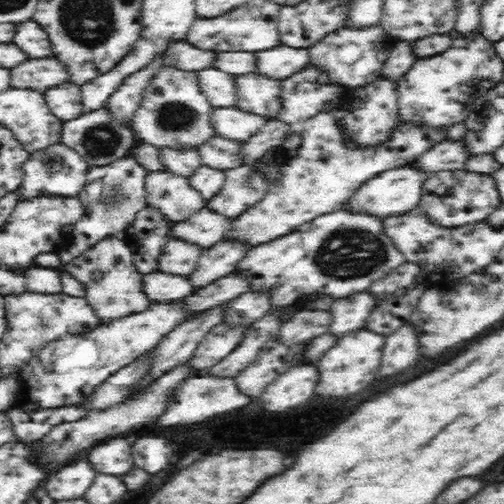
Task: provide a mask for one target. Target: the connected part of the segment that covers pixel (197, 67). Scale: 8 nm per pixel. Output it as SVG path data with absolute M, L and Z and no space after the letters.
M184 40L168 44L161 57L164 65L184 71L202 71L216 66L218 53L195 47Z

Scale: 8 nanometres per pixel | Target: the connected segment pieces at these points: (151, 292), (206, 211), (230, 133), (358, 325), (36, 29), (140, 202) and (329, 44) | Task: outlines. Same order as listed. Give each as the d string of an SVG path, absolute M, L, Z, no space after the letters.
M160 270L144 275L144 291L153 303L186 299L194 294L194 281L182 275Z
M204 207L190 217L185 222L173 224L171 237L198 244L204 249L224 240L233 224L231 217L220 214L210 207Z
M215 108L214 123L218 136L244 143L266 124L266 117L250 114L239 108Z
M370 291L334 300L329 308L332 313L330 334L340 338L348 332L364 329L378 303L379 300Z
M33 18L29 21L18 23L18 30L16 30L12 41L22 51L28 53L32 59L46 58L53 54L48 33Z
M132 154L112 161L111 164L90 168L86 187L78 197L85 206L85 213L74 226L70 246L56 251L62 268L112 236L128 241L127 232L135 224L136 214L148 207L147 177L149 174L149 171L143 168Z
M380 24L363 27L344 26L327 34L318 44L308 49L310 63L328 73L331 82L346 87L363 87L382 75L390 50L399 40L392 37Z

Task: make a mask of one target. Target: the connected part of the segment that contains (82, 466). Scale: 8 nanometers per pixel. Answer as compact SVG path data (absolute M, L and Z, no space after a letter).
M76 462L72 466L66 466L54 472L46 480L44 490L52 500L76 500L84 496L94 476L96 476L96 470L88 462Z

